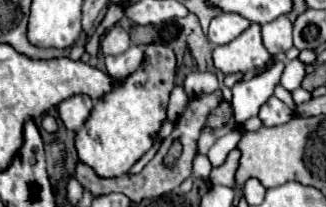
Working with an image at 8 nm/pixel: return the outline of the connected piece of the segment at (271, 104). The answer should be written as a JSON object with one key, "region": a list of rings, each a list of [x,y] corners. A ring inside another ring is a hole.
{"region":[[[271,95],[271,97],[263,103],[263,107],[261,107],[261,111],[259,111],[259,119],[263,121],[265,127],[283,125],[283,123],[287,123],[291,117],[293,117],[293,111],[291,111],[283,101],[279,101],[275,95]]]}

